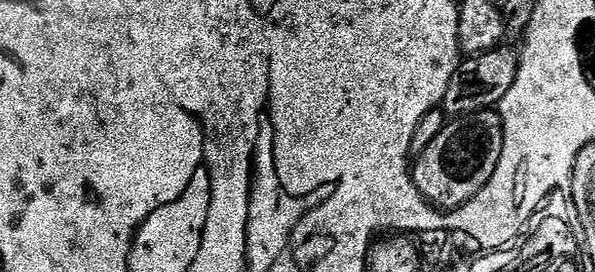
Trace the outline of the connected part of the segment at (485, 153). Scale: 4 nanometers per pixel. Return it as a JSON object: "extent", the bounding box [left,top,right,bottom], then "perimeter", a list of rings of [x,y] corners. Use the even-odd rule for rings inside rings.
{"extent":[412,110,507,212],"perimeter":[[[500,110],[473,111],[469,115],[459,115],[450,118],[446,122],[443,133],[423,149],[423,153],[416,156],[412,164],[413,184],[415,189],[428,203],[447,212],[454,211],[456,207],[462,207],[467,201],[471,201],[491,181],[491,173],[495,173],[495,165],[499,165],[499,157],[503,157],[503,137],[507,133],[507,123],[501,120]]]}

